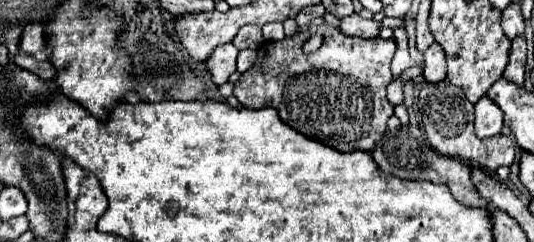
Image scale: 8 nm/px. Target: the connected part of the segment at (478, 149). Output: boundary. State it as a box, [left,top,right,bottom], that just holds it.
[418,82,514,172]

